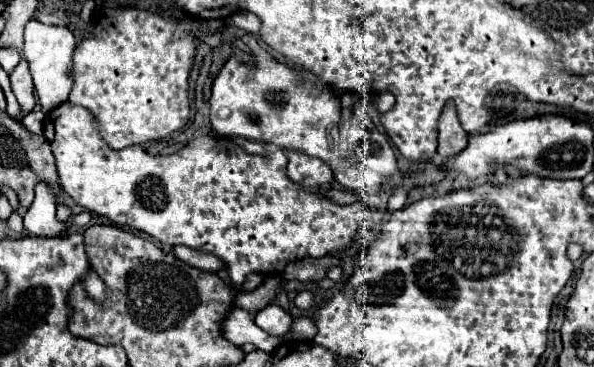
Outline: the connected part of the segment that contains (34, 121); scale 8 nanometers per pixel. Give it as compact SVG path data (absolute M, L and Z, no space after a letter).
M31 111L21 123L35 135L43 135L43 121L45 121L45 113L43 111Z

